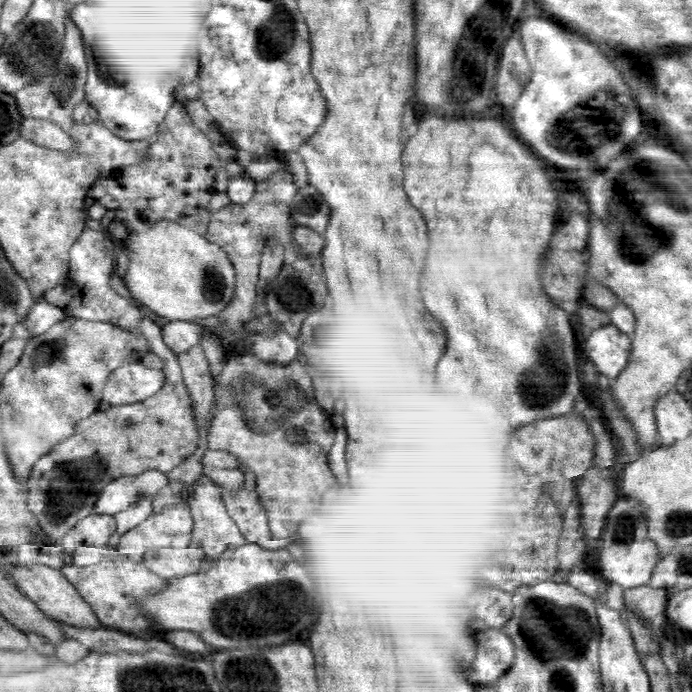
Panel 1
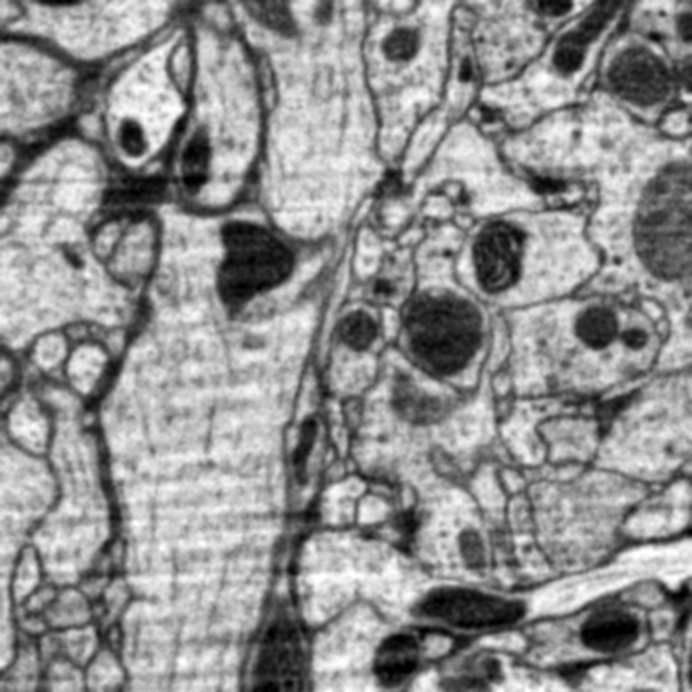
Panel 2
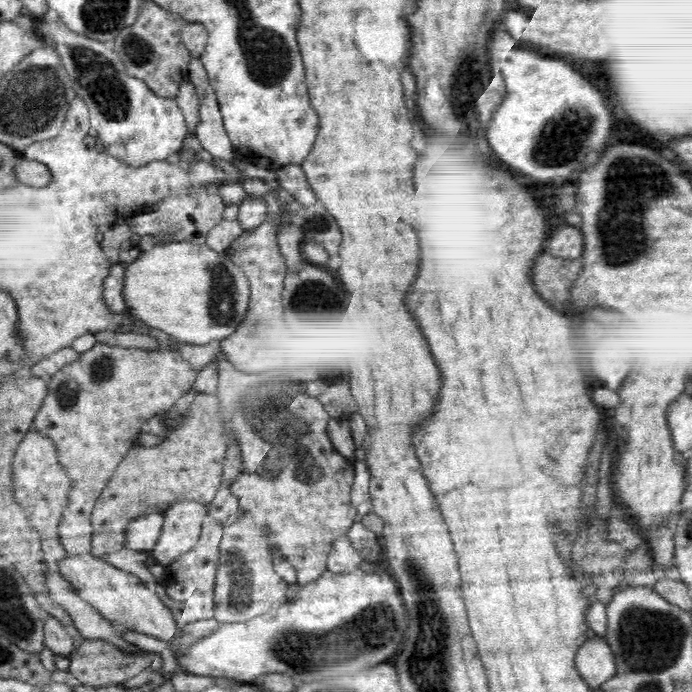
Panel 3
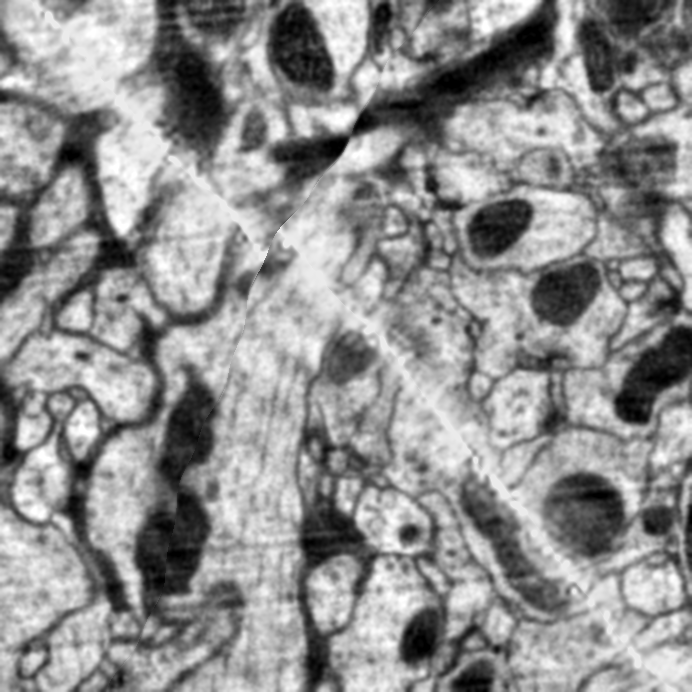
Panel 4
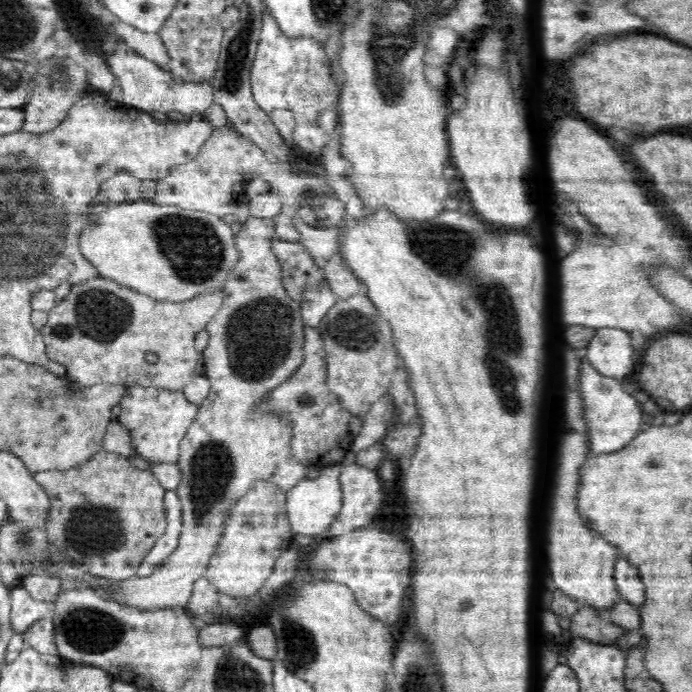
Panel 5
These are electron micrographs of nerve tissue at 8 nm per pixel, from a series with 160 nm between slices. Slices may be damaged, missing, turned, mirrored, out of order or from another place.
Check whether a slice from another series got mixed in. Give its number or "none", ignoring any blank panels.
none

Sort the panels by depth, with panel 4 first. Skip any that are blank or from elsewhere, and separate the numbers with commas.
4, 5, 2, 3, 1

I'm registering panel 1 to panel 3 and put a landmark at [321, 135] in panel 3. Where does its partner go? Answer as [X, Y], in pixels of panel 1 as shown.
[313, 121]

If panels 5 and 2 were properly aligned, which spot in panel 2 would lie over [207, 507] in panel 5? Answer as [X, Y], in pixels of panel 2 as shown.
[491, 507]

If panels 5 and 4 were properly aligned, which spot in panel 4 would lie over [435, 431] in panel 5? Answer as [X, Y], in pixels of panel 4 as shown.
[279, 457]

